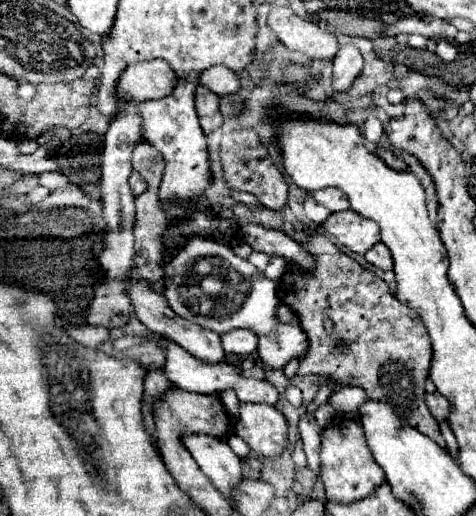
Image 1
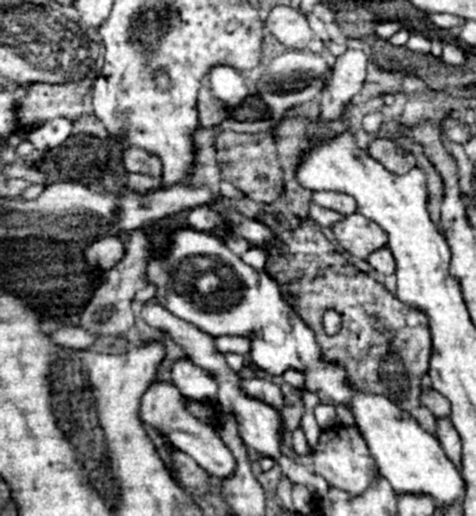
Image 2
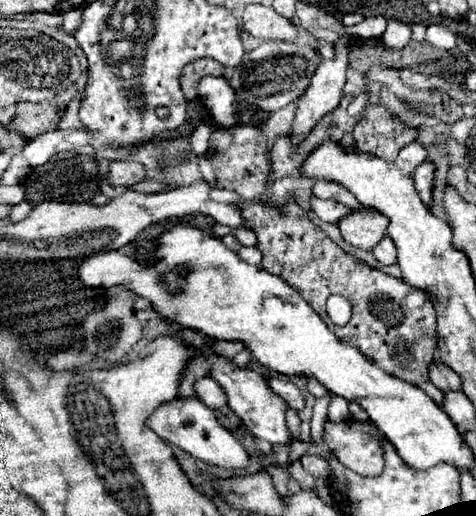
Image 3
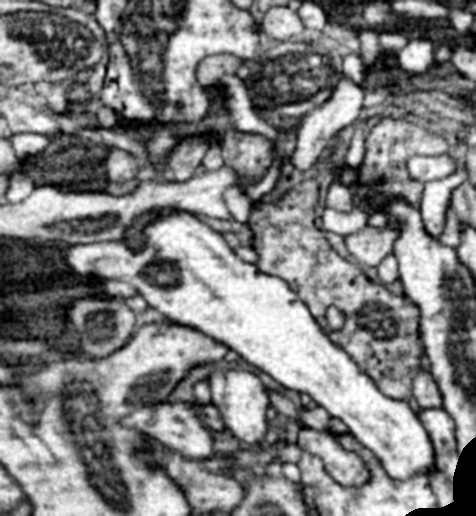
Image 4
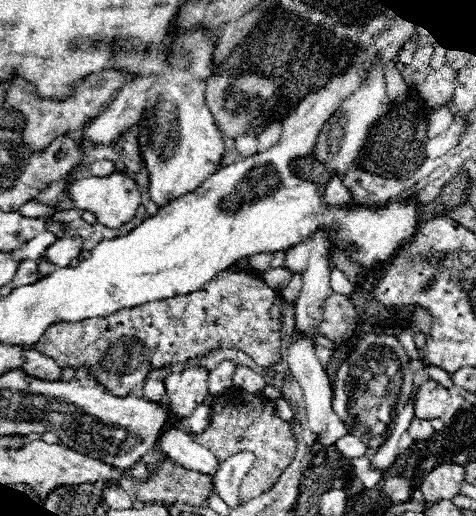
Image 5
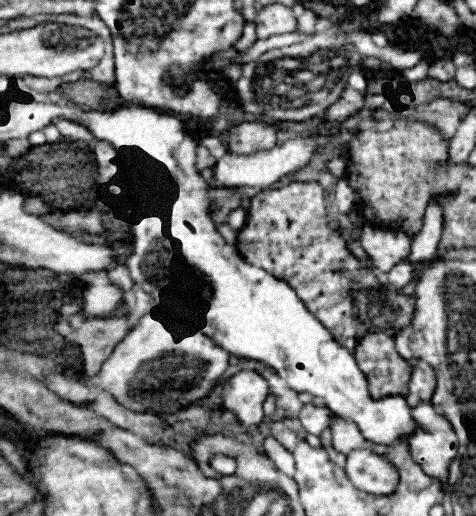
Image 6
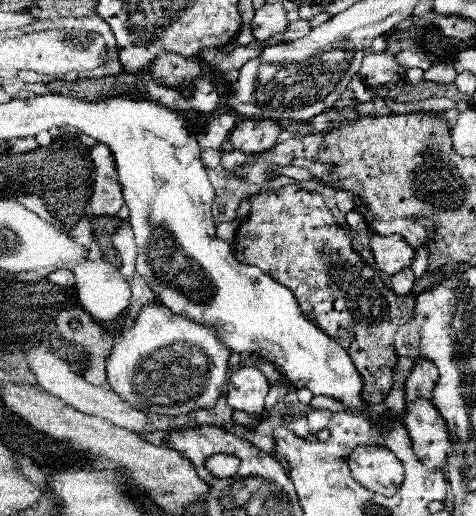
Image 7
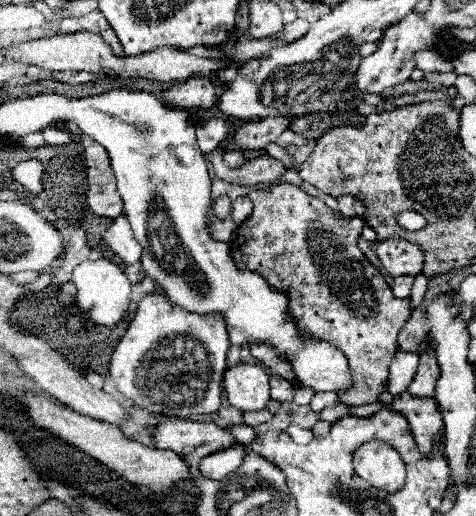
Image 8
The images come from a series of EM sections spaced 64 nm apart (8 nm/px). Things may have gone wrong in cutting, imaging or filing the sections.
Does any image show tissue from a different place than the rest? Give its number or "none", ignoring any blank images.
none

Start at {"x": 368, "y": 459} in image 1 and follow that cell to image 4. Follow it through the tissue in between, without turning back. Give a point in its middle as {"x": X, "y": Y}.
{"x": 347, "y": 468}

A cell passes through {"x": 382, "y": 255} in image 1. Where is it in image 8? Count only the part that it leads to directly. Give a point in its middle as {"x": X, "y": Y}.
{"x": 402, "y": 288}

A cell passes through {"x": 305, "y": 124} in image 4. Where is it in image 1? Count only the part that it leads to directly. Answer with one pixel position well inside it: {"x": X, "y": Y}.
{"x": 348, "y": 66}

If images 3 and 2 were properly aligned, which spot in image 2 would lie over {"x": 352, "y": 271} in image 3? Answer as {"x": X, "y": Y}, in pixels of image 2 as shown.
{"x": 350, "y": 282}

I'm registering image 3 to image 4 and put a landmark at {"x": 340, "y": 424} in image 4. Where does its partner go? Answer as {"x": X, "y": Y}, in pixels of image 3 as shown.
{"x": 356, "y": 413}

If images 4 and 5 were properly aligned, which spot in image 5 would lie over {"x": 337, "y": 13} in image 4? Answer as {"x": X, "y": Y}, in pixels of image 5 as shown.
{"x": 413, "y": 456}

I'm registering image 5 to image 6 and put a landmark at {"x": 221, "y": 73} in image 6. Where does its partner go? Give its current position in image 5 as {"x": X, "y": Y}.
{"x": 411, "y": 326}

